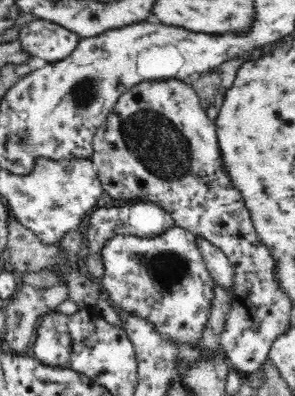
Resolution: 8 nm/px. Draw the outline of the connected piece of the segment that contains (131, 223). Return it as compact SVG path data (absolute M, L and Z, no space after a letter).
M124 203L113 207L96 207L90 216L90 226L85 231L88 253L101 252L107 240L114 235L155 237L175 226L175 220L161 206L154 203Z

